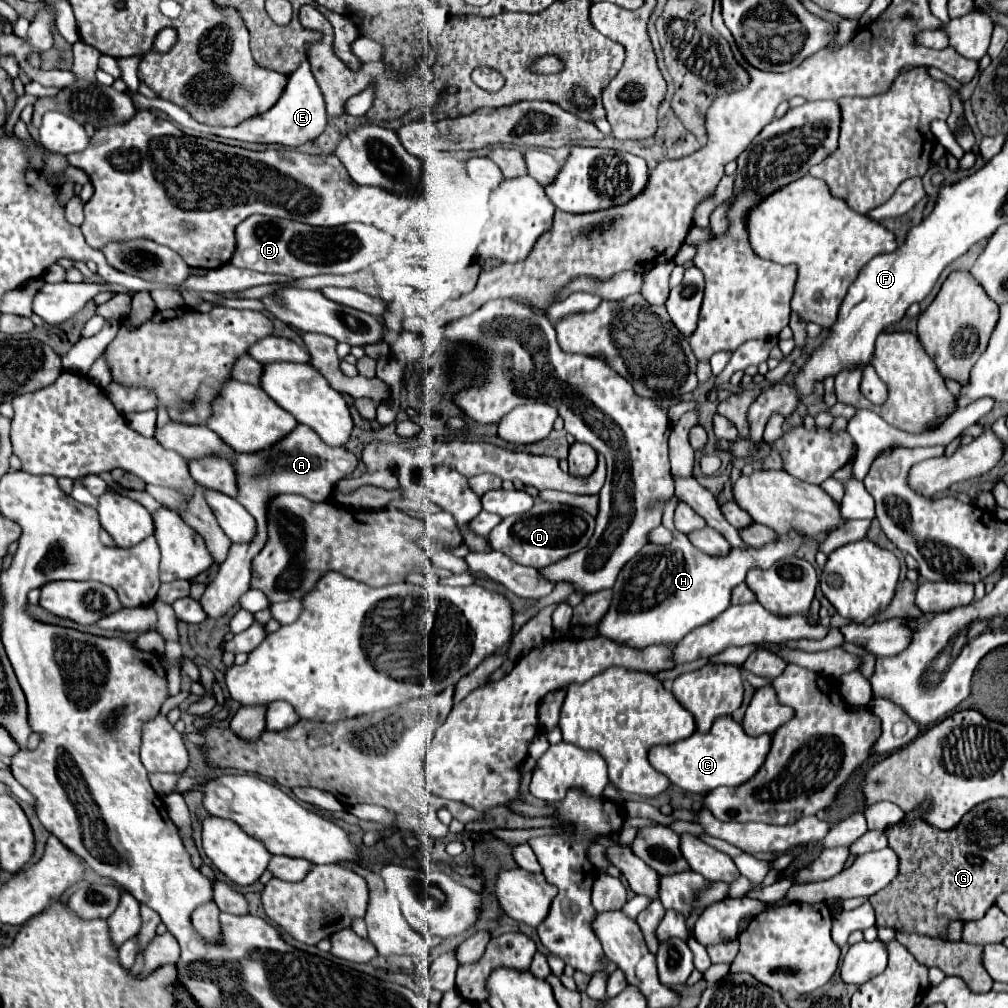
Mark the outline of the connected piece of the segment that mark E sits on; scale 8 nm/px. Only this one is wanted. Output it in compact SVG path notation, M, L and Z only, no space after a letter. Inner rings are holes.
M303 62L291 76L289 76L289 82L281 94L281 98L277 100L277 104L263 112L263 114L257 114L255 118L251 120L245 120L241 122L239 126L205 126L205 124L199 124L197 120L191 118L189 112L185 112L183 108L167 102L167 100L161 100L161 98L145 98L141 94L135 96L135 106L139 108L157 108L157 110L163 110L165 114L169 114L171 120L179 122L181 126L187 126L187 128L193 128L193 130L199 130L199 132L207 132L207 134L215 134L215 136L223 136L223 138L235 138L235 140L245 140L245 142L261 142L261 144L285 144L285 146L301 146L303 142L307 140L315 140L323 130L325 130L325 124L327 124L327 118L325 118L325 102L323 102L323 94L309 70L309 62Z

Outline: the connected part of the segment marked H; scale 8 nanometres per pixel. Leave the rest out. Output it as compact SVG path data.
M669 498L663 506L662 525L673 530L673 542L667 546L645 546L617 576L613 586L613 600L607 614L597 624L597 632L617 644L629 646L633 650L645 650L647 646L669 646L679 642L691 630L711 622L731 604L731 590L745 582L747 570L753 566L769 568L773 562L791 556L803 536L789 532L779 538L779 542L767 544L761 550L737 550L733 548L729 556L715 558L699 552L685 534L677 532L674 526L675 506L679 498Z

